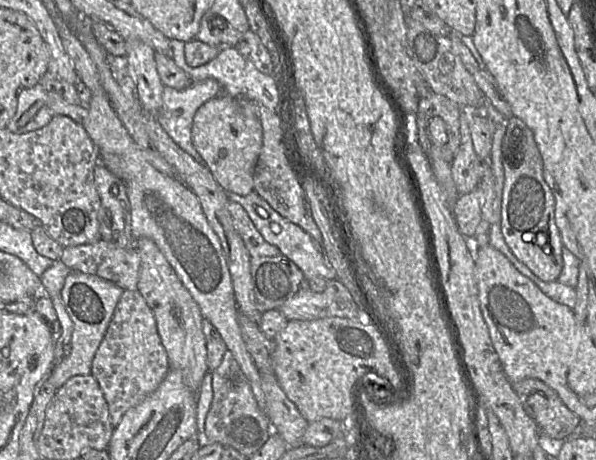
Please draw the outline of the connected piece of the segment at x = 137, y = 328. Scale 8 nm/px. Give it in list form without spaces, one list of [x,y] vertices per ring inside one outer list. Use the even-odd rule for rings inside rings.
[[[137,289],[124,291],[94,355],[90,371],[107,402],[111,424],[116,427],[129,409],[153,393],[169,370],[168,355],[161,343],[152,310]]]

